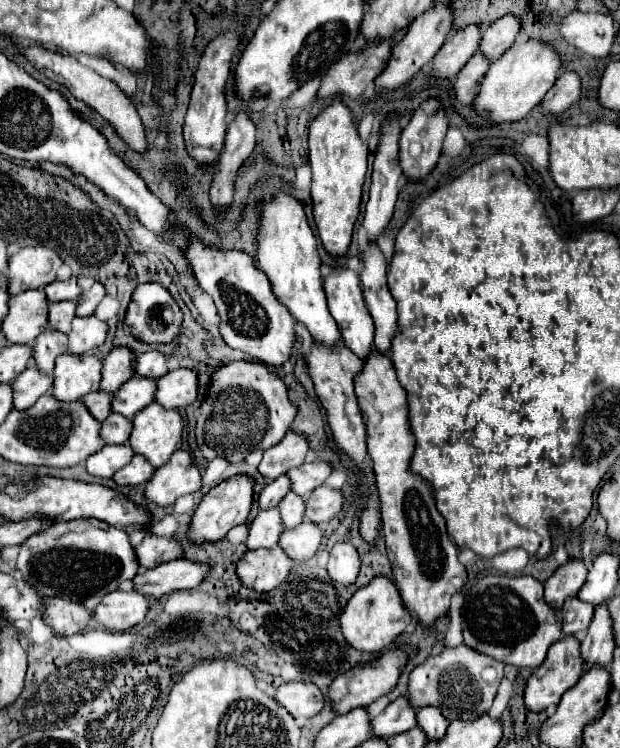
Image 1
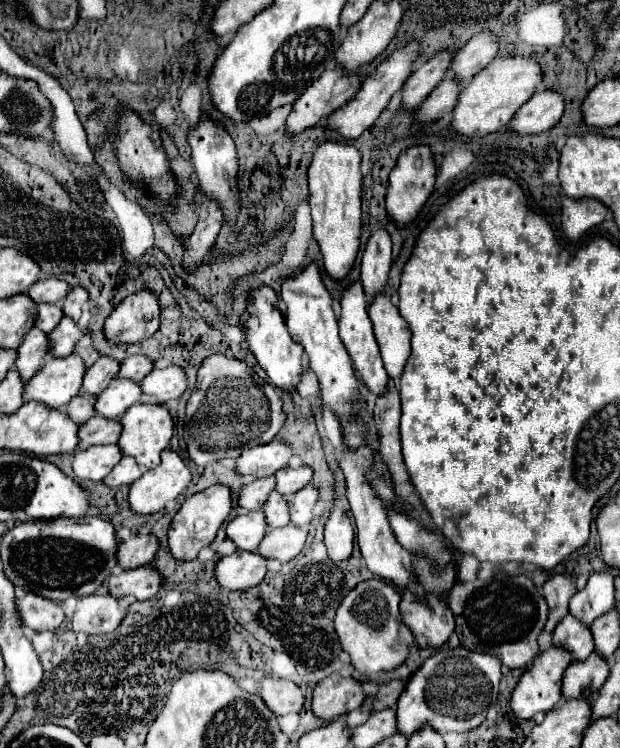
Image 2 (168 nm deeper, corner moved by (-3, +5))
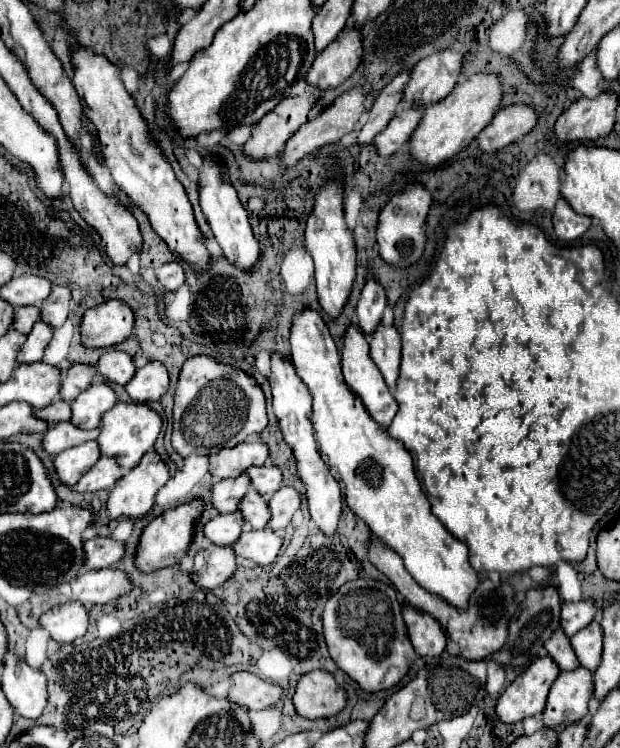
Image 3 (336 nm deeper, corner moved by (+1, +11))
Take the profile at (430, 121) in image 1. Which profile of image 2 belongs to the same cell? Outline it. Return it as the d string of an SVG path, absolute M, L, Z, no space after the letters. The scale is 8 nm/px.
M426 145L412 147L400 155L396 167L390 173L390 187L386 193L386 211L398 229L408 227L410 223L416 221L424 203L428 201L428 197L434 191L434 183L436 183L436 165L434 165L434 157Z

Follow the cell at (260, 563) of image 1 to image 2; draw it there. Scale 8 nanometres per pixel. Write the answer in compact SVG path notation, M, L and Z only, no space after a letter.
M236 551L216 561L214 575L220 587L230 591L244 591L258 585L266 575L266 559L258 553Z

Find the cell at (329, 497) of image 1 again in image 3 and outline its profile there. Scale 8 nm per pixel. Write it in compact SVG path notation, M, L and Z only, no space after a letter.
M294 487L278 489L268 501L270 511L272 511L272 519L270 519L268 527L274 531L286 529L292 523L294 513L300 509L300 503L302 503L302 493L298 489L294 489Z

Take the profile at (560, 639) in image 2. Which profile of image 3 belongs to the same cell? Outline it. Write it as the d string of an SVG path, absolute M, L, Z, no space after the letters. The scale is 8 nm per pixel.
M558 629L546 643L544 643L544 649L548 651L548 655L560 665L562 671L572 671L580 665L572 645L570 645L570 639L564 637L564 631Z

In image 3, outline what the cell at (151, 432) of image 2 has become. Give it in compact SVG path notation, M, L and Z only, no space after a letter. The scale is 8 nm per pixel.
M118 403L102 417L98 445L102 455L116 455L120 467L124 471L130 471L132 467L138 465L140 457L144 457L144 453L148 453L154 447L160 431L162 431L160 415L152 411L146 403Z

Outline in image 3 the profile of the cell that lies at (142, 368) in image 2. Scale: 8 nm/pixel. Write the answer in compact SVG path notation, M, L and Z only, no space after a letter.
M108 349L100 357L96 367L114 385L126 385L136 373L132 355L126 351L116 351L116 349Z

